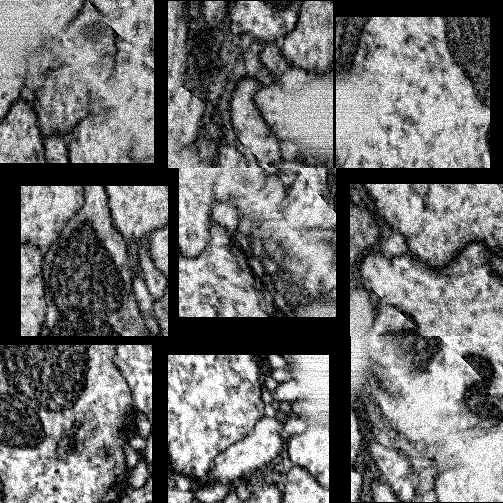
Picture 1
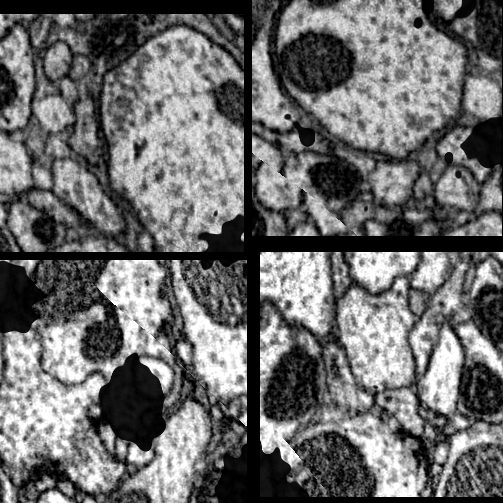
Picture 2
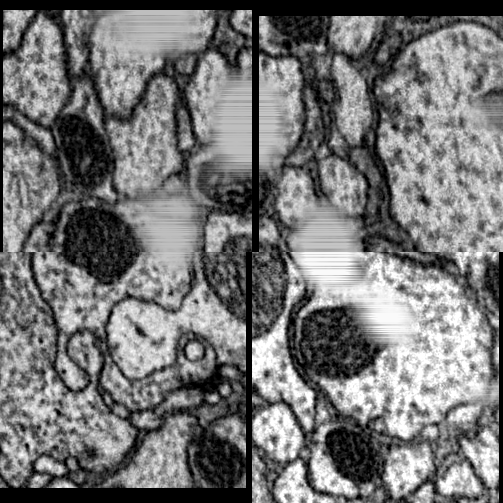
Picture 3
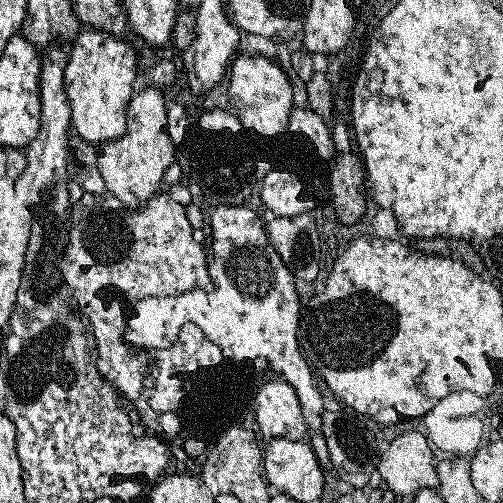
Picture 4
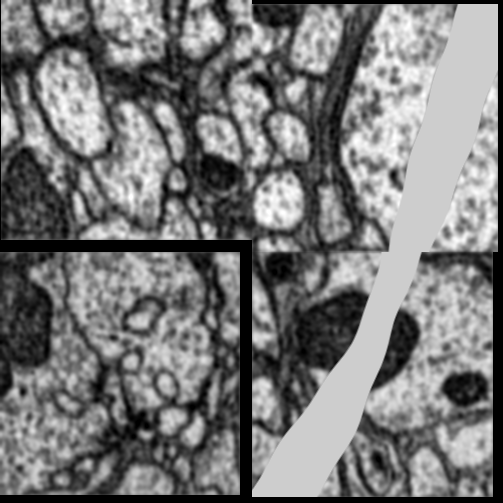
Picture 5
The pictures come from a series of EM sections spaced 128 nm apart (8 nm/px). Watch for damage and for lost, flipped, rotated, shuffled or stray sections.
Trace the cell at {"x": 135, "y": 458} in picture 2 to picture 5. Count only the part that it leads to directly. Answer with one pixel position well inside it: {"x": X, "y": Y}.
{"x": 170, "y": 420}

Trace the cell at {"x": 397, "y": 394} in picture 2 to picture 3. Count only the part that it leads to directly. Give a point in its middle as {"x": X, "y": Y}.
{"x": 174, "y": 186}

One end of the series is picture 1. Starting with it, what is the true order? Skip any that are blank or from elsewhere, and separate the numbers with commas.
1, 5, 4, 3, 2

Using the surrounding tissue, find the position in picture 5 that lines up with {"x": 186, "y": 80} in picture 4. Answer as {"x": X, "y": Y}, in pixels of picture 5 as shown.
{"x": 167, "y": 68}

